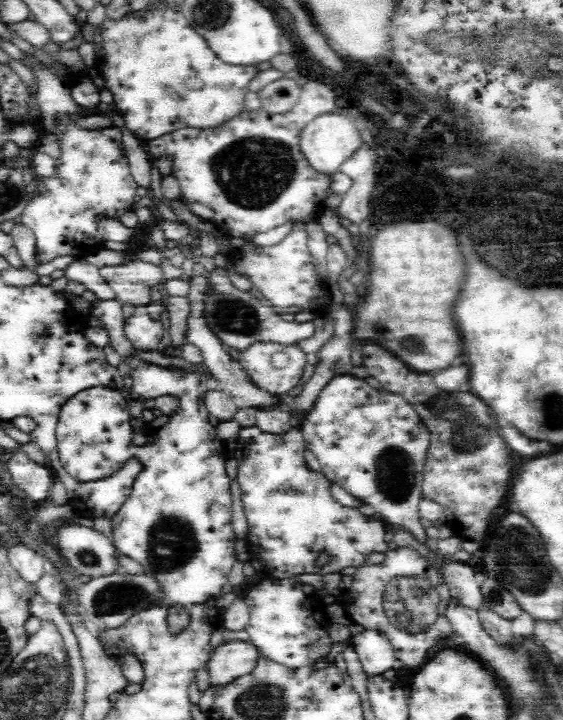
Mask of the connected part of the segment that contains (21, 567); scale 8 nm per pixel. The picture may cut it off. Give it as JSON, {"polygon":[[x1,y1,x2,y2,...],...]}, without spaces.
{"polygon":[[26,544,8,548,8,562,24,578,24,582,34,584,34,586,44,574,50,572,48,560,44,560,36,550,32,550]]}

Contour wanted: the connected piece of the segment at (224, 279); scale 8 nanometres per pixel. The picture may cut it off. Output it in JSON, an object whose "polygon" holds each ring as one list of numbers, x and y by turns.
{"polygon":[[216,268,214,272,210,272,210,280,216,284,216,290,214,290,216,298,214,296,208,298,204,318,208,322,208,328,218,336,218,340,226,348,234,348,234,350,242,352,248,346,252,346,254,342,276,342,282,346,296,346,300,340,314,336,316,326,312,322,302,322,302,324,286,322,280,318,280,314,270,312,258,300,250,298,248,292,240,292,238,288,232,288,234,284,230,284,232,280,230,280,226,268]]}

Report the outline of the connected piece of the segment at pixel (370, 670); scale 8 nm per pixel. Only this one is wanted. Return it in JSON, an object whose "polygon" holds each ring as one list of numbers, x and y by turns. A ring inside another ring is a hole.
{"polygon":[[362,630,362,634,350,638,348,642,354,648,354,652,358,654,368,678,384,676,386,672,398,668,396,650,390,644,390,640,386,640,386,636,382,632,378,632,378,630,364,632]]}

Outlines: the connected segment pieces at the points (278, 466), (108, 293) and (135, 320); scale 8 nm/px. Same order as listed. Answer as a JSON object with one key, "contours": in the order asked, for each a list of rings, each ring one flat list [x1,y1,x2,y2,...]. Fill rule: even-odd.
{"contours":[[[258,426,242,428,236,446,230,448,234,458,238,460,238,484,242,488,242,502,246,510,246,518,250,524,248,540,248,554,250,558,258,558,266,566,266,574,270,578,292,578,294,574,332,574,342,572,346,566,366,566,368,558,374,552,388,552,392,544,384,540,388,532,388,524,382,516,364,516,358,508,346,508,332,496,332,482,326,478,324,472,314,472,304,462,306,442,300,428,286,432,286,434,266,434],[328,554,332,560,328,564,318,566,318,556]],[[76,258,74,262,70,262,66,268,64,268,64,274,66,274,66,280,68,282,78,282,80,286,86,286,90,292,94,292,100,302,102,300,114,300,114,290,110,290,110,286,102,280,100,268,88,264,88,260,80,260]],[[138,312,126,320,124,332,136,350,156,352,156,348,162,340,162,334,164,334,164,326,162,326,162,322,152,320,152,316,148,312]]]}

